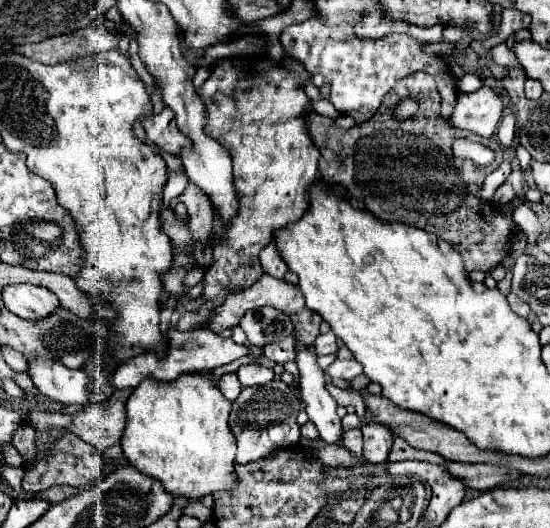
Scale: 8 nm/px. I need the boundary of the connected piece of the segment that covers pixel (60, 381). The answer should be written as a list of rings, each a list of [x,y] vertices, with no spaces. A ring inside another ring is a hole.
[[[32,356],[28,362],[28,376],[42,394],[56,402],[62,402],[66,406],[88,404],[86,386],[90,378],[84,374],[84,370],[70,370],[66,366],[60,366],[58,360]]]

